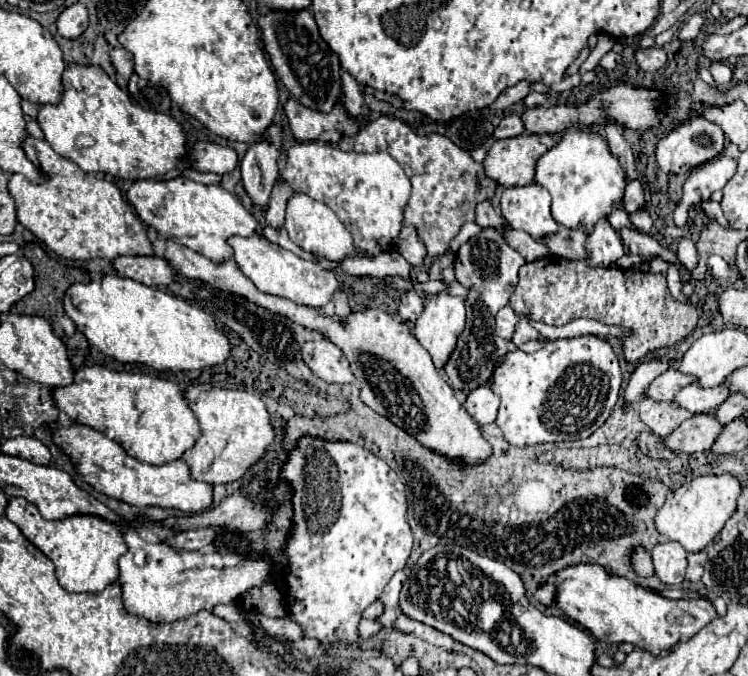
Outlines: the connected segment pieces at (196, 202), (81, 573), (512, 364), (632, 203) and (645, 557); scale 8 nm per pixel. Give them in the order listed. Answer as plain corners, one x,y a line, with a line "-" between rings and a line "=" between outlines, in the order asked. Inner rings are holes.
176,177
168,181
136,179
126,191
128,201
136,209
138,217
158,231
160,237
172,239
196,253
206,255
214,263
232,259
232,247
226,243
230,235
250,237
258,231
256,219
244,209
240,199
220,185
196,183
188,177
=
12,497
8,501
6,517
16,523
54,565
58,565
58,581
66,591
98,593
118,579
118,559
126,553
124,529
130,527
128,521
112,523
98,515
70,515
48,521
40,517
38,507
28,503
24,497
=
596,335
548,341
534,353
510,351
490,379
492,391
502,399
496,425
516,447
584,439
612,415
620,385
620,361
610,343
=
632,179
626,183
626,193
624,193
624,209
628,213
644,207
644,191
638,179
=
642,545
632,549
632,553
630,553
630,565
632,565
634,573
640,575
640,577
652,577
654,575
652,557
650,557
650,553

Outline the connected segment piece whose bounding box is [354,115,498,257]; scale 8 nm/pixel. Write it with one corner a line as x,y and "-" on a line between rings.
380,115
376,119
372,119
364,129
360,129
360,133
356,135
354,141
354,151
356,153
376,153
376,151
384,151
388,155
392,155
402,167
404,173
408,175
410,183
412,183
412,197
408,199
406,207
404,207
404,219
402,225
414,225
416,235
420,237
420,241
426,245
426,257
438,257
444,255
448,251
448,243
458,235
460,227
466,221
474,221
474,209
480,201
492,199
494,191
496,191
496,181
488,179
484,173
484,165
476,163
470,155
470,151
460,149
458,145
454,145
446,135
438,135
438,133
430,133
430,135
416,135
406,123
402,123
400,119
392,119
386,115

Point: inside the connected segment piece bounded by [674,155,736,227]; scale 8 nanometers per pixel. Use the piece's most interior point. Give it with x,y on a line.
704,180

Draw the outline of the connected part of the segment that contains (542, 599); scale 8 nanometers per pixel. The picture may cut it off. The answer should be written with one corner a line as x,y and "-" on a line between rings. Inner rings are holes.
553,578
548,580
550,581
546,581
546,583
544,583
544,585
542,585
534,595
535,599
545,606
549,606
554,603
556,595
556,586
552,581

